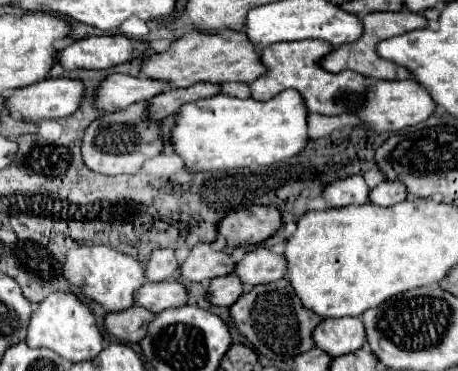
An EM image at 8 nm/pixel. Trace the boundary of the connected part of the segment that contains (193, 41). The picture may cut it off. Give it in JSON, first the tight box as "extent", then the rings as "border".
{"extent":[141,31,263,87],"border":[[[183,31],[169,45],[167,51],[143,59],[141,73],[149,79],[167,81],[173,87],[189,87],[199,81],[217,85],[227,81],[251,83],[263,73],[263,67],[259,63],[257,49],[239,31],[221,31],[219,35],[201,35],[199,31]]]}

